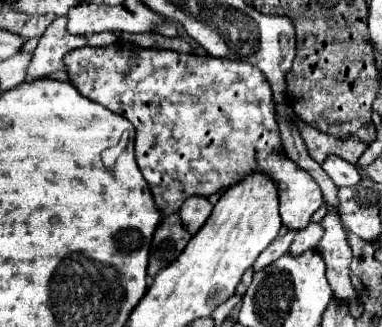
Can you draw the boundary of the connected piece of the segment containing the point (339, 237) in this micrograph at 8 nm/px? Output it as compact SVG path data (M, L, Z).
M327 209L323 221L319 223L325 233L317 245L317 251L321 253L325 265L327 265L327 279L329 285L335 293L335 297L339 299L355 299L355 289L351 285L351 277L349 277L349 265L351 265L351 249L349 249L349 241L347 241L347 233L337 217L337 213L333 213L335 209Z

